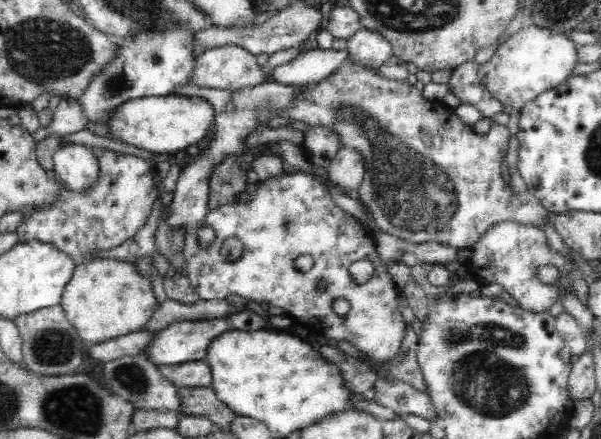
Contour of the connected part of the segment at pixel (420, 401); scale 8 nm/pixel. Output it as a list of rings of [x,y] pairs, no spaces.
[[[378,379],[373,384],[373,391],[374,394],[370,397],[373,401],[384,407],[390,407],[398,414],[412,413],[412,415],[427,419],[429,423],[437,418],[431,397],[402,381],[397,380],[392,385],[392,383]]]

